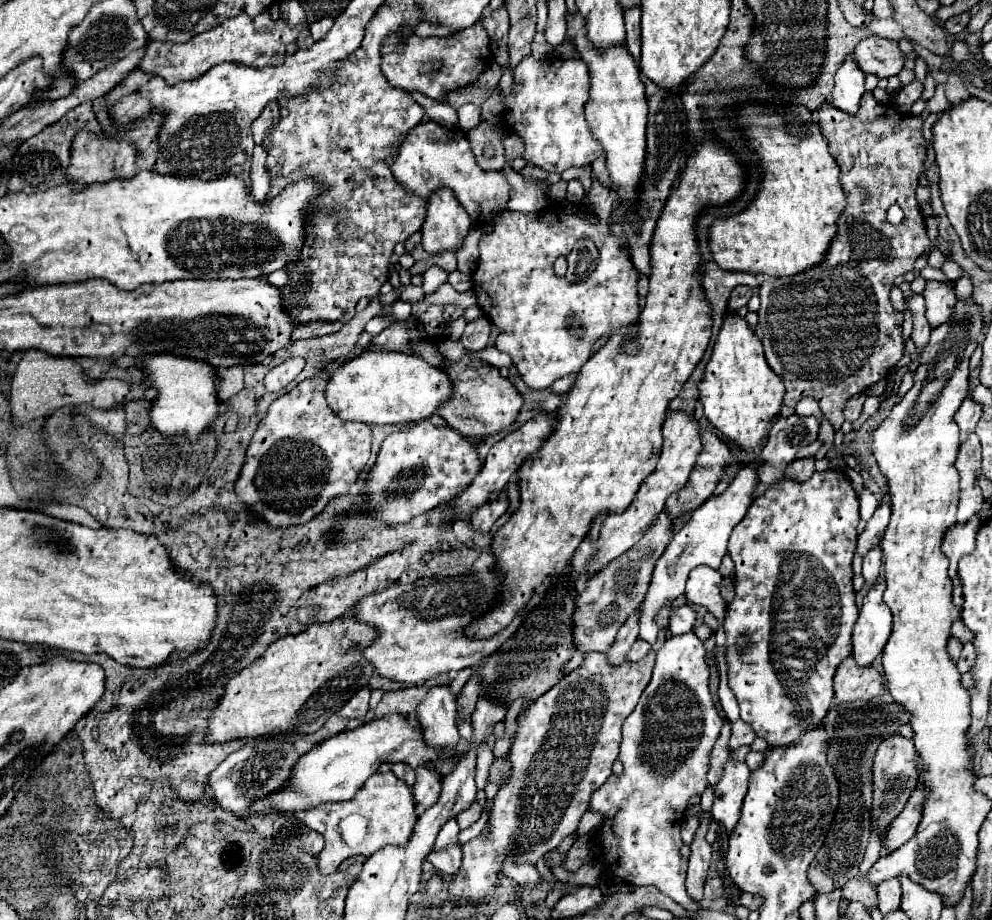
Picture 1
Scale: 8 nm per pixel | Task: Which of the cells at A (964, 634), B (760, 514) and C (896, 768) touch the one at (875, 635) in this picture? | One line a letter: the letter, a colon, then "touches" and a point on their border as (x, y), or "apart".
A: apart
B: touches (852, 632)
C: apart

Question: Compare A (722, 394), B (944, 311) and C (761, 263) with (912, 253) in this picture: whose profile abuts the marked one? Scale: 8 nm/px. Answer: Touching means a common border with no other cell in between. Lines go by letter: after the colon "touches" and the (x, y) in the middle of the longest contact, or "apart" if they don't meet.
A: touches (769, 367)
B: apart
C: touches (840, 214)

